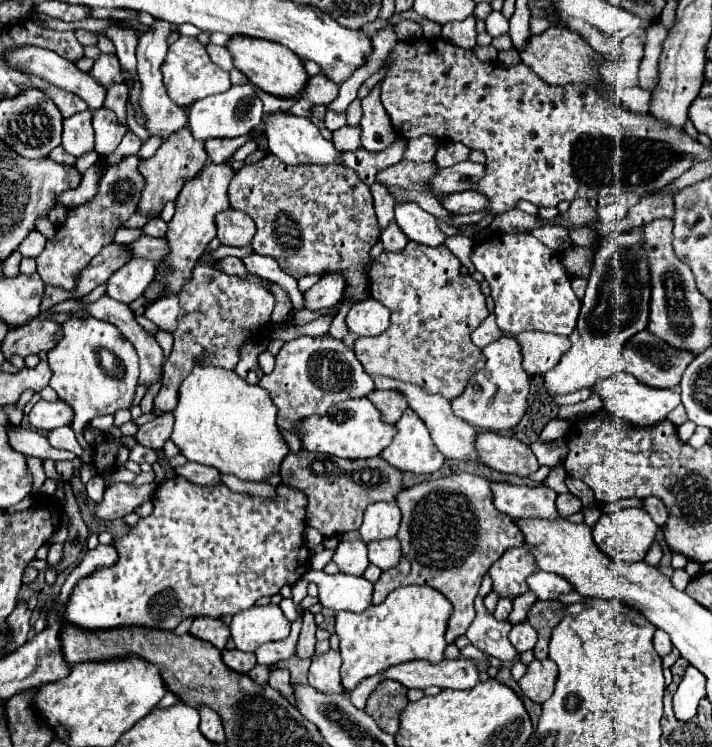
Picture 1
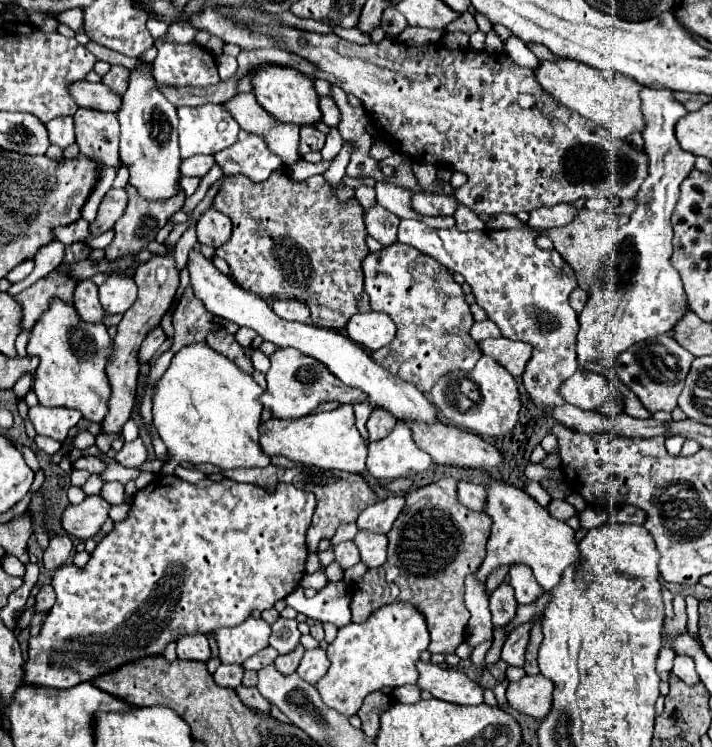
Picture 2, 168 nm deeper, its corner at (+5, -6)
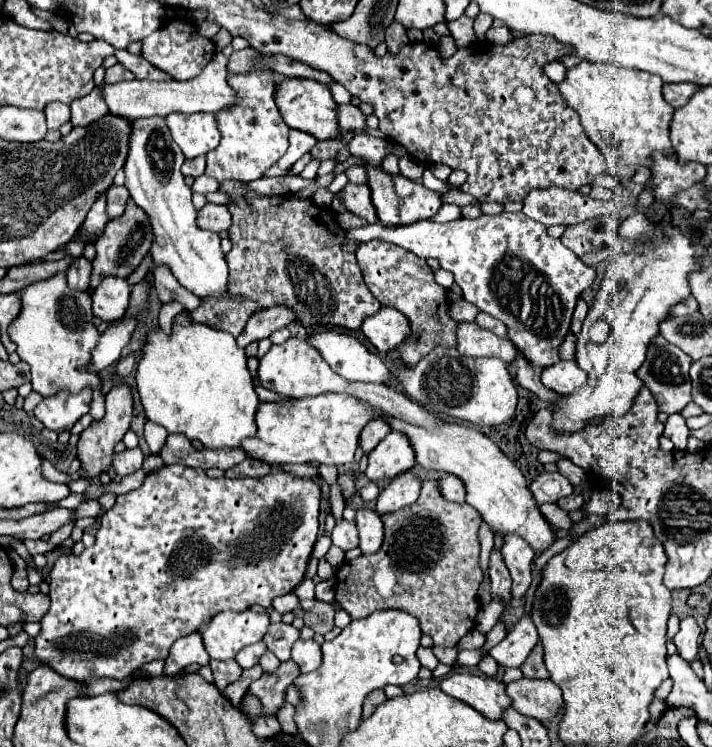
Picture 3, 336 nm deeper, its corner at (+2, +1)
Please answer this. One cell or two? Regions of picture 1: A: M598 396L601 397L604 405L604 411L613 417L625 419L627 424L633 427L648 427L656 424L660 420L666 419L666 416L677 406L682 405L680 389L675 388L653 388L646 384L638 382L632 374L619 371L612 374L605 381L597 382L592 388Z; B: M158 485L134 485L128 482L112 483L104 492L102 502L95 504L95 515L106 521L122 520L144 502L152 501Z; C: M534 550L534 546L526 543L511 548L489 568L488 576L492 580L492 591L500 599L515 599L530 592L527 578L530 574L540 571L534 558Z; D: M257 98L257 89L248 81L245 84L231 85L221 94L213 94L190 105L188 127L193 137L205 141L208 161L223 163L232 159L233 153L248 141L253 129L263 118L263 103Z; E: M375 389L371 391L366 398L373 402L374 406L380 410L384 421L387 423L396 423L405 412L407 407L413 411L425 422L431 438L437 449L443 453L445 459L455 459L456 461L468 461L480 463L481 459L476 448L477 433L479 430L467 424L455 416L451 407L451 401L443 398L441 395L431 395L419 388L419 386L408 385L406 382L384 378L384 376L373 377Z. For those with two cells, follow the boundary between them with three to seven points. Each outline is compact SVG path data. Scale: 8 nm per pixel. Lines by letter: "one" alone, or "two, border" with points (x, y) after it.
A: one
B: one
C: one
D: two, border (249, 136), (246, 134), (235, 137), (209, 137), (205, 141)
E: two, border (375, 389), (397, 389), (406, 398), (409, 406)

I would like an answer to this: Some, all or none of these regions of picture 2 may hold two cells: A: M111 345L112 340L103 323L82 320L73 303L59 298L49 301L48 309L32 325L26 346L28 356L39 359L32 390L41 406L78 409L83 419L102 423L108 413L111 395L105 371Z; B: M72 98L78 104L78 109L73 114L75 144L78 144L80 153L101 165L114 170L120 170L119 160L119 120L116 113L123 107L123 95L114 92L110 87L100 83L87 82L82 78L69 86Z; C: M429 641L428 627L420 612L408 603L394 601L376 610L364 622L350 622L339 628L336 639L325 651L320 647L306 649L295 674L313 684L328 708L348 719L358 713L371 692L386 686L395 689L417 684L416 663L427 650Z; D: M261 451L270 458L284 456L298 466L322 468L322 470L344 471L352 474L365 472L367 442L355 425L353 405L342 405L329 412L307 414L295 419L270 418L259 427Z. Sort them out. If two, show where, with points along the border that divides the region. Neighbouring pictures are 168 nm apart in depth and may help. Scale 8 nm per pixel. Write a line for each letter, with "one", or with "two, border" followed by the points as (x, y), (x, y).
A: one
B: two, border (79, 107), (89, 107), (93, 110), (108, 111), (115, 114)
C: two, border (325, 651), (328, 660), (327, 669), (313, 685)
D: one

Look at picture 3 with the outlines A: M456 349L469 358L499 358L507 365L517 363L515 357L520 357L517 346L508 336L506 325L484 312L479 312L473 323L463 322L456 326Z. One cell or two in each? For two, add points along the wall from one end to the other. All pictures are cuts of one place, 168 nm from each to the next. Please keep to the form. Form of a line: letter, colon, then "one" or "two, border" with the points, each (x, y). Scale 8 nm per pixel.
A: two, border (474, 322), (499, 336), (508, 337)

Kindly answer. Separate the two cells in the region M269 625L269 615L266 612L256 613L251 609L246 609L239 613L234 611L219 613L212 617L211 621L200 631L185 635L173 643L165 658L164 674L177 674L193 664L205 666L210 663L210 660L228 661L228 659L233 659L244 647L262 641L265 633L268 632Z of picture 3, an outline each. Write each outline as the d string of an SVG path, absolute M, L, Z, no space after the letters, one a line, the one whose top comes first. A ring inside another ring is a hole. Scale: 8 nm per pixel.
M251 609L239 613L224 611L212 617L200 632L210 660L228 661L228 659L235 658L244 647L262 641L265 633L268 632L269 625L269 615L266 612L256 613Z
M197 631L183 638L177 639L171 646L168 656L165 658L165 675L179 673L189 665L197 664L205 666L210 663L210 656L205 648L201 632Z

